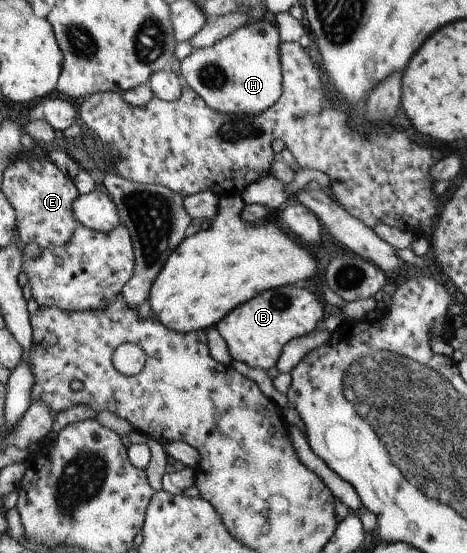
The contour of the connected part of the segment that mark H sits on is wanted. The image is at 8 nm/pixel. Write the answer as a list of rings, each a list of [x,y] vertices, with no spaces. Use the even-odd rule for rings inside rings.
[[[267,16],[237,28],[213,45],[194,49],[176,69],[183,83],[191,86],[211,109],[224,114],[257,115],[282,96],[281,43],[278,27]]]

